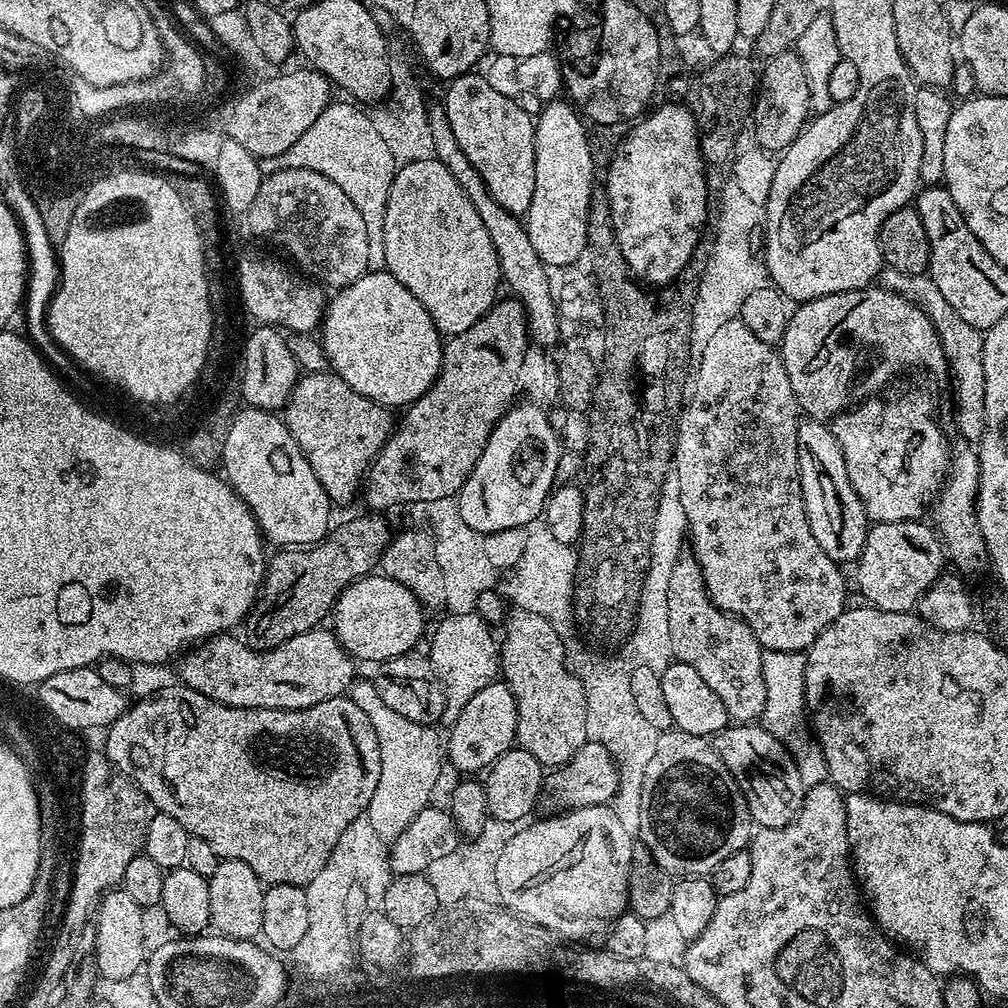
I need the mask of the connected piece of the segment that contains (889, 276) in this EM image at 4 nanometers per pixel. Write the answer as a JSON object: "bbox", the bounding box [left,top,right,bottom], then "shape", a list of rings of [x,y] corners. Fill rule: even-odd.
{"bbox":[880,268,985,443],"shape":[[[893,268],[885,269],[880,276],[881,287],[904,296],[918,305],[930,318],[935,332],[942,342],[943,352],[949,369],[952,368],[956,384],[956,424],[963,441],[977,443],[985,430],[985,374],[983,373],[983,333],[959,317],[958,312],[946,301],[928,275],[902,274]]]}

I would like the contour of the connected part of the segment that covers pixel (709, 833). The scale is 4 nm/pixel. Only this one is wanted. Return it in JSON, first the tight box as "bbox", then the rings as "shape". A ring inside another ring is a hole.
{"bbox":[638,730,754,877],"shape":[[[679,730],[661,732],[655,739],[656,741],[651,745],[654,750],[654,755],[650,758],[650,762],[646,762],[644,781],[642,782],[642,826],[640,827],[640,835],[638,837],[639,843],[645,844],[654,858],[654,862],[658,862],[658,866],[662,866],[662,870],[671,874],[673,877],[707,877],[716,869],[718,862],[723,862],[724,859],[730,858],[730,854],[738,854],[749,847],[754,835],[754,825],[752,823],[750,810],[746,806],[746,798],[742,798],[742,790],[738,790],[738,782],[734,782],[730,770],[726,770],[722,758],[718,758],[718,754],[712,749],[711,739],[695,736],[694,734],[686,734]]]}

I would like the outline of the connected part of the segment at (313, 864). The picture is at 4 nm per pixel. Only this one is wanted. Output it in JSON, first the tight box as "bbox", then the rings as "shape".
{"bbox":[102,682,382,886],"shape":[[[183,682],[175,683],[162,689],[157,696],[148,696],[141,704],[133,703],[124,709],[124,713],[107,729],[108,741],[102,745],[104,755],[116,772],[128,777],[145,792],[155,811],[170,814],[170,818],[182,822],[189,836],[205,840],[221,860],[246,862],[246,866],[250,866],[250,870],[254,870],[254,874],[258,874],[258,878],[268,886],[307,885],[337,851],[340,842],[345,839],[344,831],[359,816],[361,819],[367,813],[370,798],[374,798],[374,790],[378,790],[378,774],[382,774],[382,754],[378,750],[378,734],[374,734],[370,718],[359,706],[354,706],[354,702],[347,695],[335,696],[326,702],[318,702],[318,706],[298,710],[235,708],[211,700],[206,694],[198,694],[198,690],[188,687]]]}

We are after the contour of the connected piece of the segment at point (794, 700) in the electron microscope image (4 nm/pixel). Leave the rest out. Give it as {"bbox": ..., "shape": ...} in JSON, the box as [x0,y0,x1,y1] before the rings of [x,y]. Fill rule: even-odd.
{"bbox":[762,652,828,789],"shape":[[[769,652],[762,658],[762,678],[766,682],[766,706],[762,717],[762,727],[774,734],[778,742],[792,755],[798,766],[805,789],[813,788],[828,780],[826,758],[810,727],[810,705],[804,697],[806,686],[806,662],[804,652]]]}

